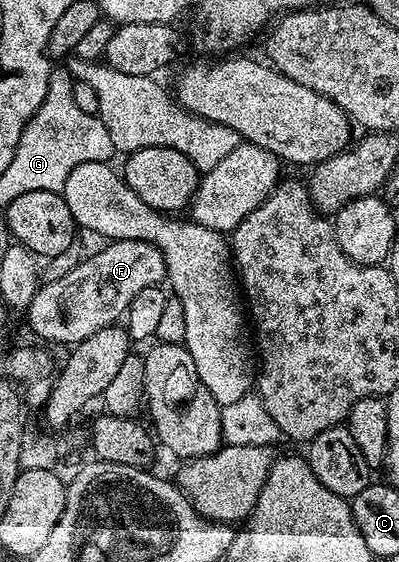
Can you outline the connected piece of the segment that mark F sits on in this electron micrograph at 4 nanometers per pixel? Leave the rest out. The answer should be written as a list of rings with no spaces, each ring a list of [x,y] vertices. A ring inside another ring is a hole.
[[[116,238],[104,250],[64,272],[52,282],[44,281],[27,305],[25,317],[31,330],[47,342],[74,344],[118,323],[126,315],[135,296],[166,279],[165,256],[152,242]]]

